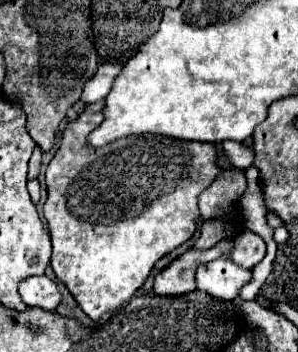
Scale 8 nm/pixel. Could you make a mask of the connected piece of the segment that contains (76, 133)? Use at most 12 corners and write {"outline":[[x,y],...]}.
{"outline":[[212,143],[88,147],[46,169],[52,269],[94,321],[188,241]]}

